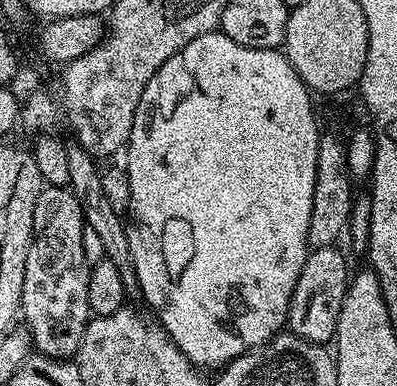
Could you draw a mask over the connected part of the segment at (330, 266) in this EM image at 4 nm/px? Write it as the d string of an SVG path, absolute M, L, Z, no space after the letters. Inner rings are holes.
M331 246L307 251L304 270L300 270L296 290L292 290L292 302L288 306L286 319L289 331L313 344L329 345L338 334L340 306L352 275L352 268L346 265L346 256L340 249Z

